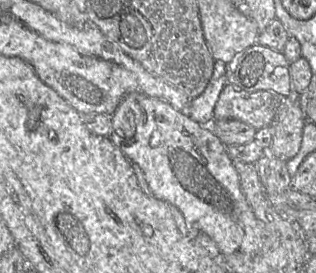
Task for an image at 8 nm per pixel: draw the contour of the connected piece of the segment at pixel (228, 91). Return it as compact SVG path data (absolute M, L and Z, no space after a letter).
M226 83L214 107L214 120L239 120L256 130L267 127L277 101L271 91L248 92Z

